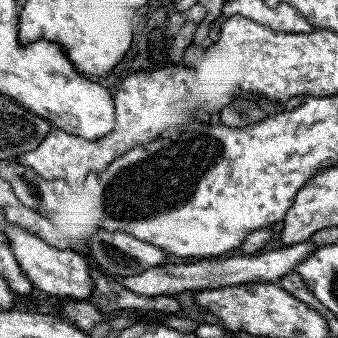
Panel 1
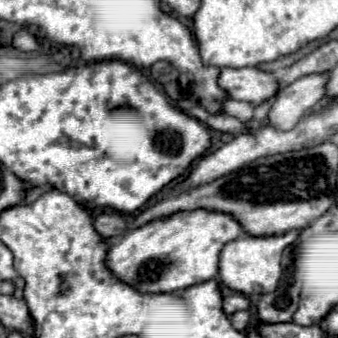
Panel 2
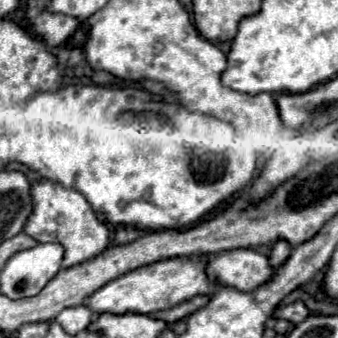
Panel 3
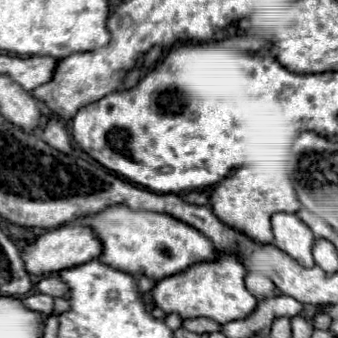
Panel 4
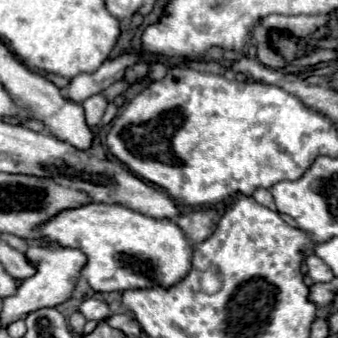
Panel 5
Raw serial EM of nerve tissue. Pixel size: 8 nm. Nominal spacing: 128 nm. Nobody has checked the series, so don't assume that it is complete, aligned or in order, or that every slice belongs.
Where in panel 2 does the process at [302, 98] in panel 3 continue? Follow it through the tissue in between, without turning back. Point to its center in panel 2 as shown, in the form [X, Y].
[251, 85]

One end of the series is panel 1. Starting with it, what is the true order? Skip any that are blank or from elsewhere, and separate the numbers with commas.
1, 3, 4, 2, 5

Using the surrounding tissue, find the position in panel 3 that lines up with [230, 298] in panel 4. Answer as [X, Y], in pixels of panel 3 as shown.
[101, 327]

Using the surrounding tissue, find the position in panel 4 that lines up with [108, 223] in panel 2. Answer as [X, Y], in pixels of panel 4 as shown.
[188, 196]

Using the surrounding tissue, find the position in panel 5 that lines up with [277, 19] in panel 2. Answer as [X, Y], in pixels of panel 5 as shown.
[22, 31]

